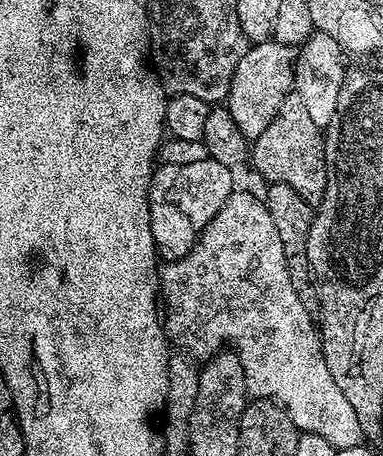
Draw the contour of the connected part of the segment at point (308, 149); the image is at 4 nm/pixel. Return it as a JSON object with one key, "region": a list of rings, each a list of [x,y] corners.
{"region":[[[294,94],[289,95],[285,102],[281,102],[277,114],[273,114],[273,122],[269,122],[265,131],[250,145],[250,167],[255,167],[264,176],[267,184],[289,186],[297,190],[297,194],[301,194],[307,204],[318,206],[325,198],[327,185],[323,133],[324,129],[319,128],[317,122],[313,122],[313,118],[301,103],[301,98]]]}

